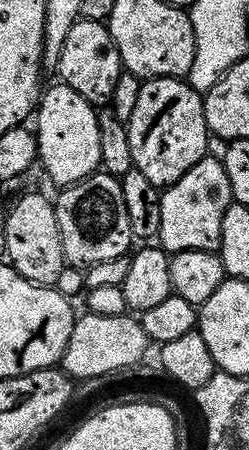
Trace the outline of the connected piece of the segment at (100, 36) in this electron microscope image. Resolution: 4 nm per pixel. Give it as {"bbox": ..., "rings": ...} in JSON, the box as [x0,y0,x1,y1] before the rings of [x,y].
{"bbox":[58,19,124,106],"rings":[[[79,19],[73,30],[69,30],[65,46],[61,49],[58,79],[77,90],[77,94],[81,94],[81,98],[85,98],[93,106],[107,106],[110,105],[113,90],[117,87],[117,78],[124,70],[121,54],[109,34],[106,23],[102,20]]]}

